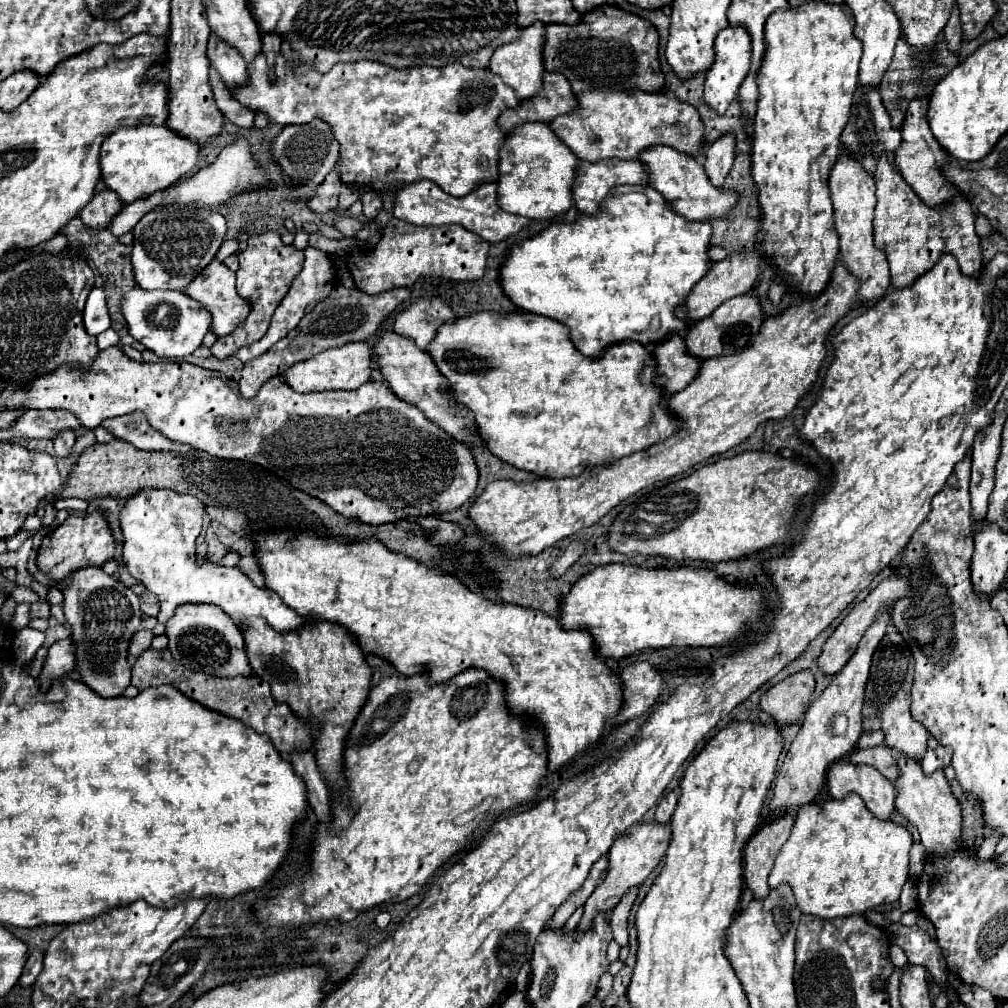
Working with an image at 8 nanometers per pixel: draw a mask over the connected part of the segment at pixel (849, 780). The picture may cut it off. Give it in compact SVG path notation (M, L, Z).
M846 758L836 760L832 770L828 770L826 788L836 800L846 798L850 792L858 794L868 810L878 818L888 820L894 812L894 784L870 766L854 766Z

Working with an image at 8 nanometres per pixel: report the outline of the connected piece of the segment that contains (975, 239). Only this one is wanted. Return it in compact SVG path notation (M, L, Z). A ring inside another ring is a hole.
M888 158L878 160L874 174L876 180L876 214L874 214L874 244L886 254L892 274L894 288L906 288L916 282L942 254L952 254L958 260L962 274L980 276L982 272L982 248L980 236L974 230L976 214L970 208L970 202L958 194L952 202L942 208L928 208L914 190L906 184L898 168Z

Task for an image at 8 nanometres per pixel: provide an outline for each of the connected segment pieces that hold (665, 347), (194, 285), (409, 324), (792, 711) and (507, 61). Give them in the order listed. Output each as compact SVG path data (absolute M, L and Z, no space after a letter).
M674 334L674 338L666 338L654 348L656 358L656 386L662 388L666 396L682 390L692 378L698 374L698 368L702 360L692 358L686 352L684 340L680 334Z
M214 260L210 262L210 266L206 270L202 270L202 274L198 274L198 278L194 278L194 282L190 282L190 286L186 286L184 294L188 294L190 298L194 298L196 302L200 302L210 314L212 314L212 326L210 332L214 332L218 338L230 334L240 322L244 322L244 318L250 312L250 306L244 298L238 296L236 288L236 274L232 270L228 270L222 262Z
M416 298L394 320L394 330L412 338L422 350L430 344L436 330L444 322L452 322L456 316L450 306L440 298Z
M808 670L796 672L768 688L760 698L760 710L778 722L792 722L806 712L814 684L814 676Z
M542 22L530 24L528 28L522 30L522 38L498 46L498 50L494 50L494 54L490 58L490 70L494 74L502 76L502 80L516 92L516 96L520 100L532 98L542 88L542 74L544 74L544 62L542 62L544 26L546 24L542 24Z

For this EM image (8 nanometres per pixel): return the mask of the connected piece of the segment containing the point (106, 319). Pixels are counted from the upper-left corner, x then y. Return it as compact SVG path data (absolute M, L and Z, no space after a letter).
M94 288L88 294L82 318L84 318L84 328L86 328L86 332L90 336L98 336L100 332L110 328L110 316L108 316L106 298L104 298L104 290L102 288Z

